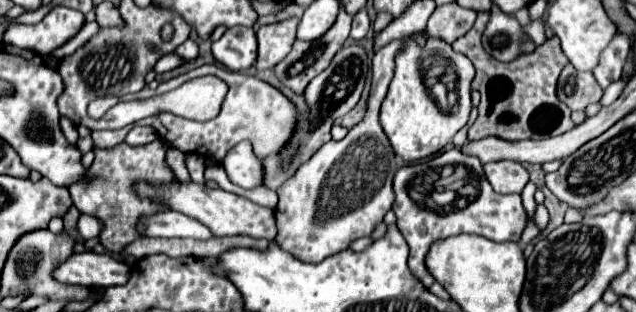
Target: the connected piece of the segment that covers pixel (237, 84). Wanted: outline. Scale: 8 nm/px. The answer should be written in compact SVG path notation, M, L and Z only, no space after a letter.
M203 65L197 67L189 73L183 73L179 77L173 77L165 83L161 83L157 89L141 89L139 93L129 93L125 97L105 97L105 99L95 99L93 103L89 103L89 115L93 119L101 119L107 109L111 109L115 103L119 101L133 101L133 99L147 99L147 97L155 97L161 93L167 93L175 87L179 87L181 83L195 79L195 77L203 77L203 75L215 75L221 81L227 83L229 91L225 95L225 101L221 105L221 111L215 119L211 121L189 121L177 115L155 115L155 117L147 117L143 121L139 121L141 125L151 125L153 129L157 129L159 139L163 139L167 145L183 151L183 153L199 153L203 157L215 157L215 161L219 161L223 155L227 155L227 151L231 147L235 147L239 141L249 141L255 155L259 159L263 159L265 155L271 155L273 151L277 151L277 147L283 147L289 139L289 131L293 131L293 115L297 115L295 105L275 87L271 87L269 83L247 75L247 73L237 73L237 71L229 71L229 69L221 69L217 65Z

